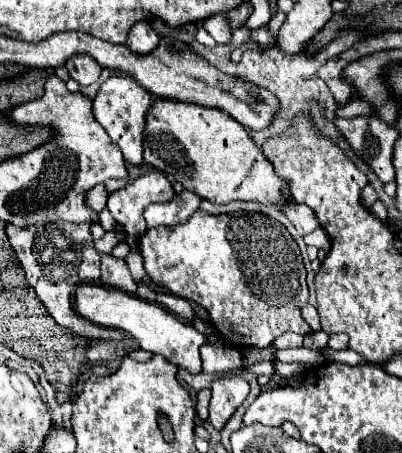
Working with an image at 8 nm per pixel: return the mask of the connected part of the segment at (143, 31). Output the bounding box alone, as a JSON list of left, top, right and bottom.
[127,21,159,55]

